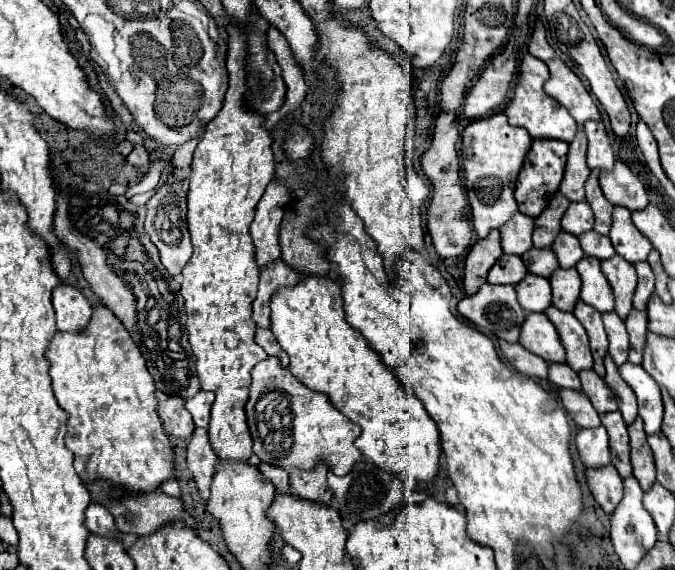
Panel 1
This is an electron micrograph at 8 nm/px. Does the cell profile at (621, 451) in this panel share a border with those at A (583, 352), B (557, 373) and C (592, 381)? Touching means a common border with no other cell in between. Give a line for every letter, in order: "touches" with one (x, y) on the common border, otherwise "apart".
A: apart
B: apart
C: touches (608, 411)

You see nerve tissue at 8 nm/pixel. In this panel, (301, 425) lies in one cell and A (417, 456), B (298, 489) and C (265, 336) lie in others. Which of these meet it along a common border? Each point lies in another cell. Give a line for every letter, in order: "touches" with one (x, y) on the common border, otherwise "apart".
A: touches (333, 406)
B: touches (311, 469)
C: touches (278, 361)

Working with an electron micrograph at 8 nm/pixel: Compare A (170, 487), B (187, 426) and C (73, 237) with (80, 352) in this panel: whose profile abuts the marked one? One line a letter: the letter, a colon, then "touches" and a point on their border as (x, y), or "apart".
A: touches (164, 479)
B: touches (161, 421)
C: touches (133, 340)

